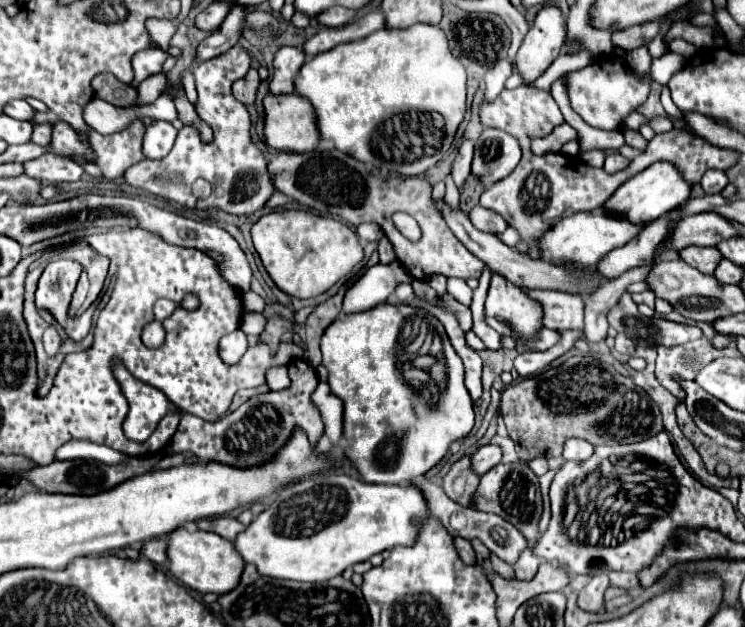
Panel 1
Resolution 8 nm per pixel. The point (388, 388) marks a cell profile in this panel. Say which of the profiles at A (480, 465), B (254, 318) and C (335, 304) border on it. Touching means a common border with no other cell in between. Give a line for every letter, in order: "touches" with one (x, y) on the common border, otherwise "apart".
A: apart
B: apart
C: touches (321, 338)

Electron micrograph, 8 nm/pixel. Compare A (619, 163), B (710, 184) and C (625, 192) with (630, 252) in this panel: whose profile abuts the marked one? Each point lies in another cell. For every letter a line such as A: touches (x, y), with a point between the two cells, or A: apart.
A: apart
B: apart
C: touches (659, 218)

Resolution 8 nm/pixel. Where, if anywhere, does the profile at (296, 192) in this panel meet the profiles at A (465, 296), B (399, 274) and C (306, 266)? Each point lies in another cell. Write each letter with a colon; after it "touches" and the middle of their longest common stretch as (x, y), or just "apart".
A: touches (457, 277)
B: touches (405, 268)
C: touches (338, 220)

